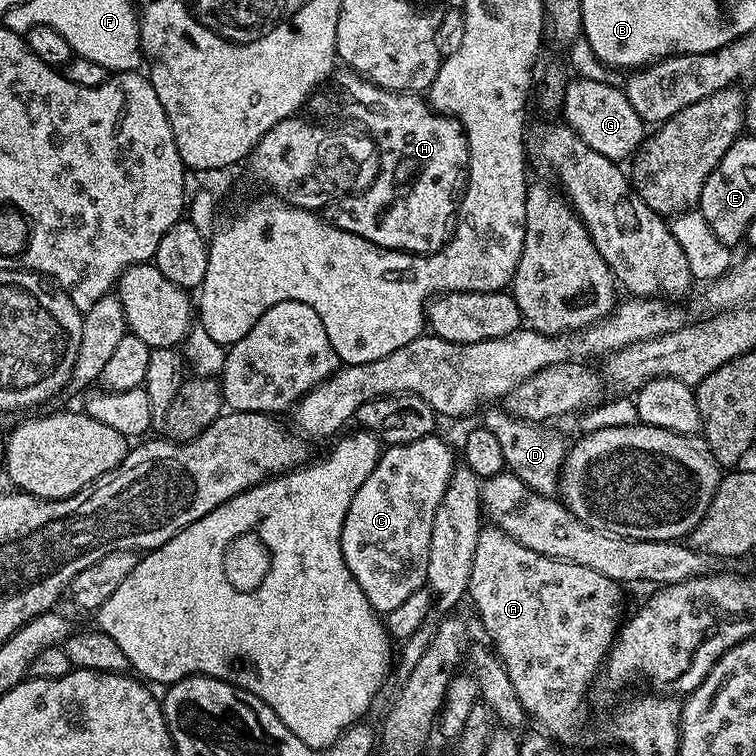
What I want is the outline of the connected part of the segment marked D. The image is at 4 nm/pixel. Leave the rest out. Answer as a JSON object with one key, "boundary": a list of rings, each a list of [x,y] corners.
{"boundary":[[[492,406],[488,410],[482,424],[492,431],[494,438],[498,438],[502,446],[505,469],[522,482],[526,482],[530,490],[543,496],[555,497],[560,487],[560,467],[564,465],[566,455],[566,443],[564,444],[563,438],[552,426],[545,426],[534,420],[523,420],[521,416],[514,416],[503,407]]]}

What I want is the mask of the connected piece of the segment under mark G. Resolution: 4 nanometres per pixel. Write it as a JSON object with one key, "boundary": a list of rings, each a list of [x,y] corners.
{"boundary":[[[577,77],[564,90],[563,119],[584,142],[598,154],[622,162],[635,155],[646,138],[646,122],[641,118],[623,89],[609,81],[594,81]]]}

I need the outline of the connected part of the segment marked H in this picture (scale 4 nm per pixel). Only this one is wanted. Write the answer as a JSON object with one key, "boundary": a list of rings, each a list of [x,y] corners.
{"boundary":[[[340,71],[331,77],[332,93],[317,90],[308,97],[307,111],[310,110],[316,115],[313,117],[320,118],[325,104],[348,120],[361,120],[364,123],[363,131],[376,141],[376,146],[380,149],[380,169],[372,185],[364,189],[362,194],[335,201],[327,209],[327,219],[350,234],[358,234],[394,252],[437,252],[448,243],[450,225],[466,187],[468,139],[464,127],[453,116],[441,116],[440,113],[433,112],[427,99],[419,95],[411,92],[391,92],[371,84],[358,72]]]}

